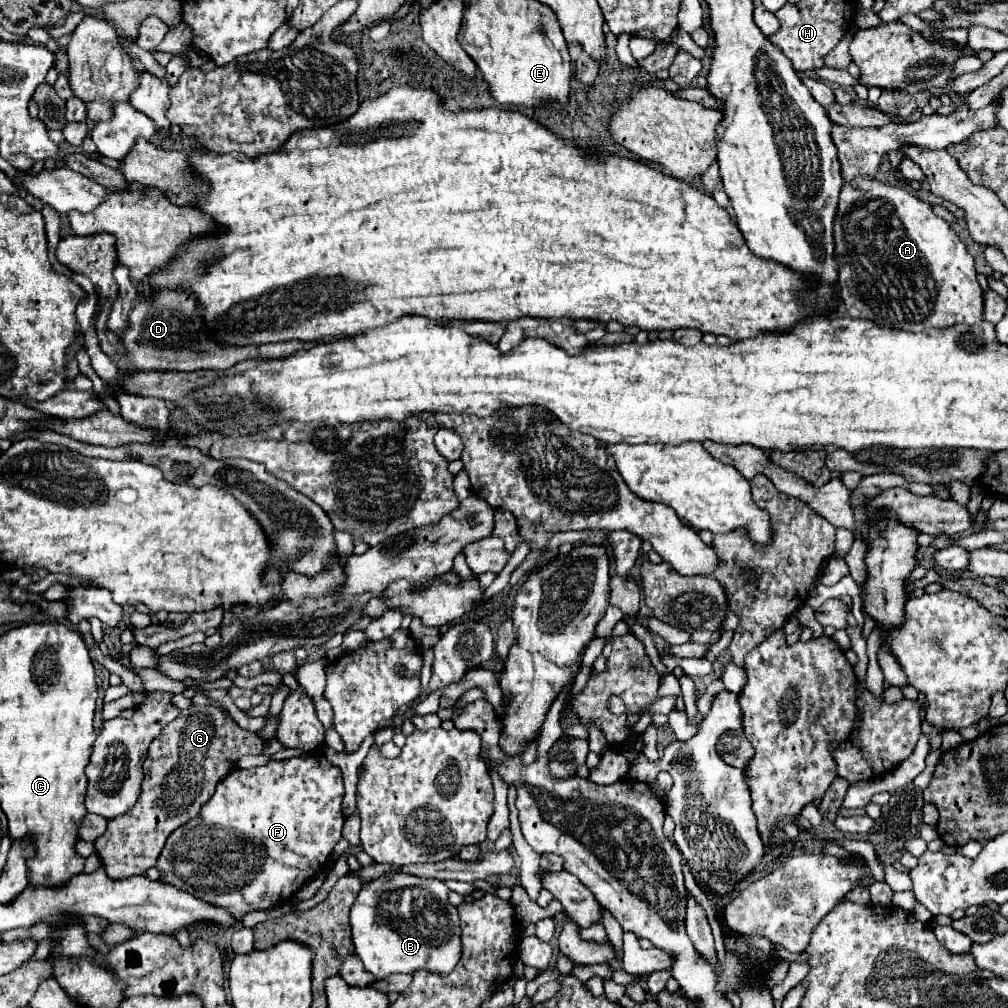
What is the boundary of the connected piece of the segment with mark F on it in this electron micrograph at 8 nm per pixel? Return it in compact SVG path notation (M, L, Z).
M322 754L306 758L288 758L282 762L268 762L256 768L236 768L214 796L202 806L200 816L180 826L166 840L158 856L160 880L168 882L192 896L226 908L236 920L252 910L266 910L270 906L288 902L316 872L320 872L338 838L342 836L344 784L340 768L332 766Z

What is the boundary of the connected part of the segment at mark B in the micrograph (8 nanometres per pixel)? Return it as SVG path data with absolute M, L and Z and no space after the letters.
M392 874L368 882L356 896L350 910L350 928L354 952L362 960L364 968L382 980L394 972L416 972L420 968L446 976L460 960L460 920L456 906L448 904L448 888L440 880L412 878L412 874Z

